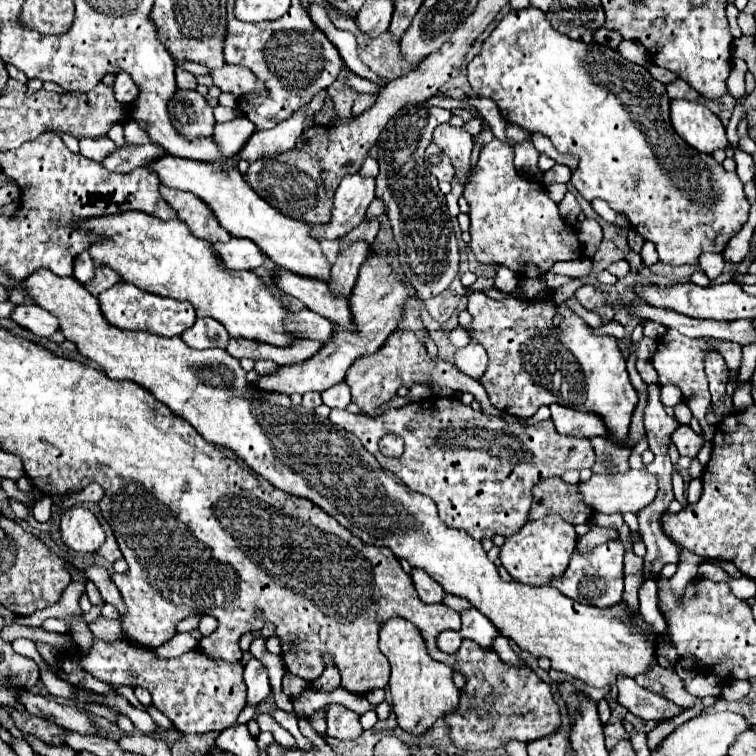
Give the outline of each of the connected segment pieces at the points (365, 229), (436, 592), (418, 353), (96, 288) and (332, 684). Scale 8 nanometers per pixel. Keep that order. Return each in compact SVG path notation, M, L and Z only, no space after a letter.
M365 219L365 221L361 221L361 225L357 225L355 229L351 230L341 239L339 250L341 251L341 249L349 245L349 243L358 240L367 241L367 243L371 245L371 243L375 241L377 233L379 233L379 227L381 227L381 221L379 221L379 219L371 219L371 221Z
M413 569L413 583L415 583L415 589L419 593L419 599L425 601L427 605L443 603L443 597L447 593L443 591L441 585L437 585L437 581L433 581L429 575L425 575L425 571Z
M397 329L395 333L389 335L389 339L385 341L385 347L381 347L377 353L373 355L365 355L361 359L357 359L347 375L345 375L345 383L351 387L351 395L353 395L353 403L357 403L365 413L373 413L381 403L389 401L391 397L397 395L397 387L405 385L411 387L415 383L431 383L433 385L433 393L441 395L441 397L449 397L453 395L453 391L463 391L463 393L471 393L481 405L483 405L483 413L487 415L501 415L487 399L487 393L483 389L481 383L465 377L465 373L457 371L453 365L449 365L447 361L437 359L437 363L433 365L427 357L425 347L419 343L419 339L415 337L415 333L411 333L409 329Z
M95 265L95 275L93 275L93 279L87 281L87 283L83 283L83 287L85 287L93 297L99 297L101 291L113 287L113 285L119 283L119 281L121 281L121 277L119 277L113 269L109 269L109 267L105 267L105 265Z
M327 667L319 679L315 679L315 685L319 685L323 691L333 691L339 687L339 673L335 667Z

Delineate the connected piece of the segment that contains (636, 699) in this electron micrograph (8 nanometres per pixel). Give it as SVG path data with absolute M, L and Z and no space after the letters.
M617 677L617 691L619 699L617 703L623 705L627 711L641 719L653 719L653 721L663 721L665 717L675 717L683 709L673 705L671 701L665 701L665 697L653 695L651 691L639 687L633 679L629 677Z

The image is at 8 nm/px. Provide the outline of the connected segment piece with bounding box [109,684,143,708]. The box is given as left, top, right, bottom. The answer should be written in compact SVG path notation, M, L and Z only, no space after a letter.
M109 684L109 686L112 689L115 689L115 691L117 691L117 693L119 693L120 695L126 697L134 707L143 708L143 706L139 703L138 699L135 697L134 689L132 687L129 687L127 685L117 686L113 684Z

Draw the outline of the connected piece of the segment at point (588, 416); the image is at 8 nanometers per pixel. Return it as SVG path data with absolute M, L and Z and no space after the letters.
M557 403L549 405L549 409L551 409L551 417L555 421L555 429L563 435L569 433L569 435L587 437L587 439L593 437L593 435L609 437L607 427L597 413L583 413L583 411L563 407L563 405L557 405Z

